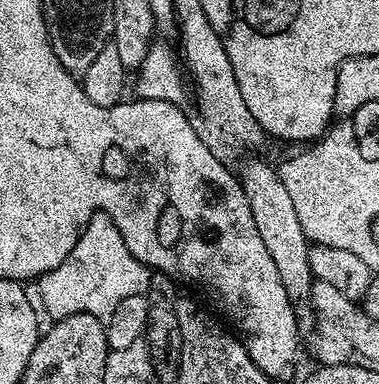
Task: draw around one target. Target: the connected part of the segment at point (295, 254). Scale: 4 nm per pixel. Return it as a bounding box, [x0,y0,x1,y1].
[240,176,316,303]

